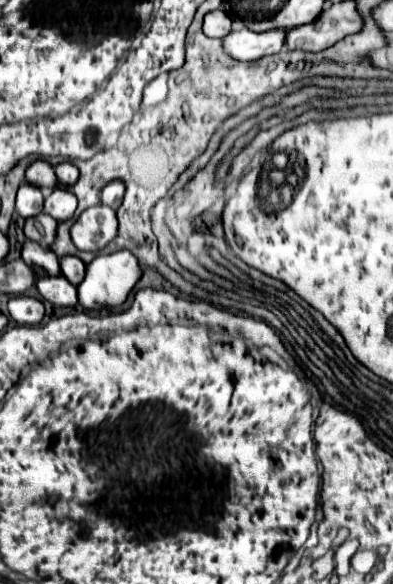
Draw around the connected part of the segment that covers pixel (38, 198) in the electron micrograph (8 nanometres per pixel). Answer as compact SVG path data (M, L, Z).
M22 183L18 189L18 199L16 199L16 211L22 217L36 217L44 209L42 201L42 189L30 183Z

